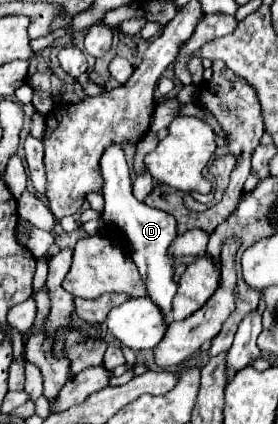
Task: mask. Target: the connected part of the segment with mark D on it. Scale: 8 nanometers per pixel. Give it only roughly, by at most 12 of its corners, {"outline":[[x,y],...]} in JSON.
{"outline":[[119,146],[101,158],[103,220],[117,226],[169,322],[177,222],[131,192]]}

